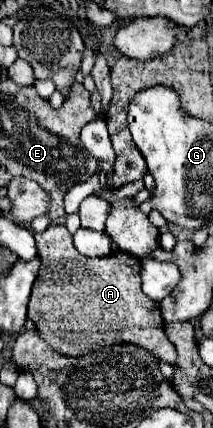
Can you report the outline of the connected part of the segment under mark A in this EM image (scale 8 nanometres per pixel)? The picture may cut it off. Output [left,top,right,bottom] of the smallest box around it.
[28,225,176,365]

